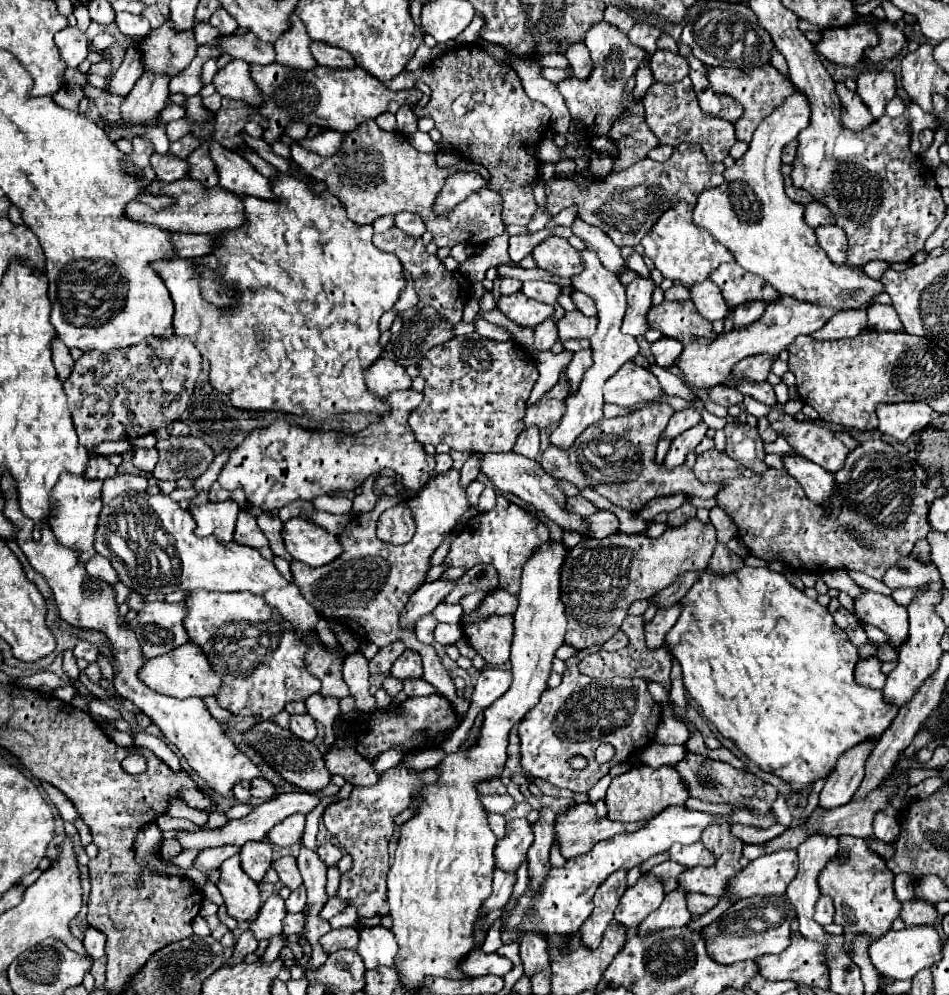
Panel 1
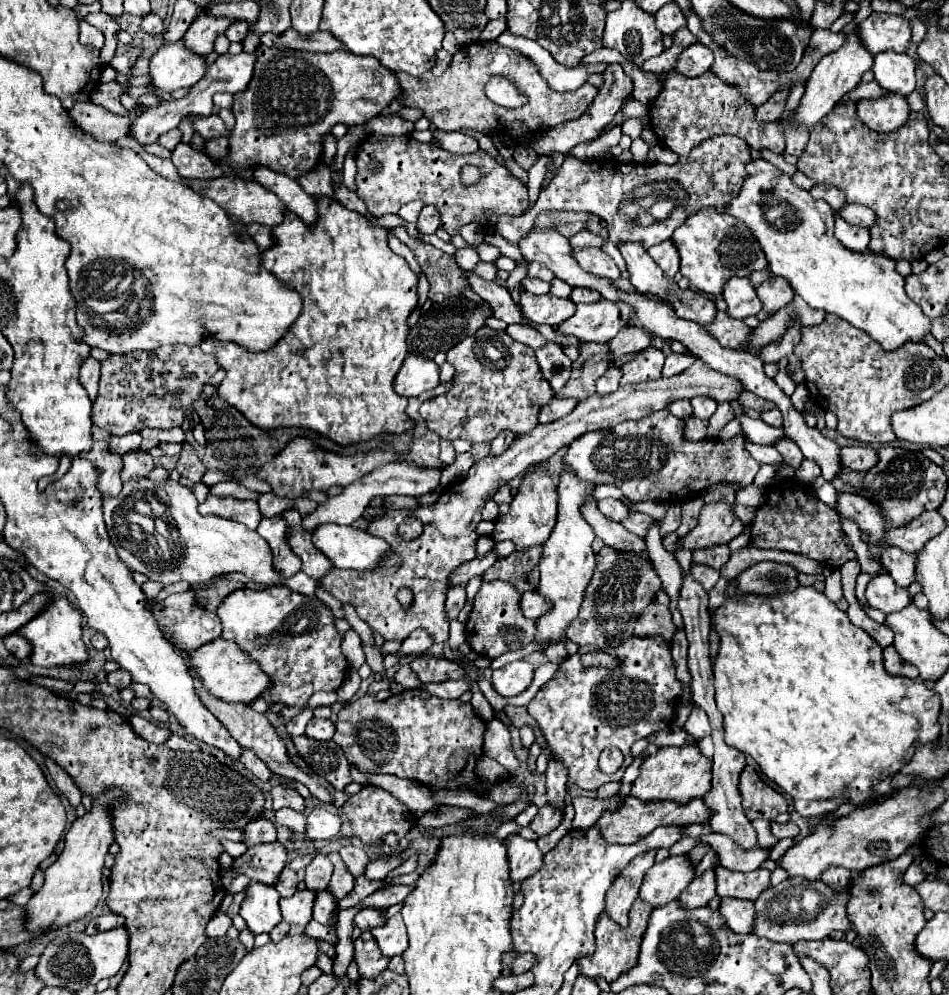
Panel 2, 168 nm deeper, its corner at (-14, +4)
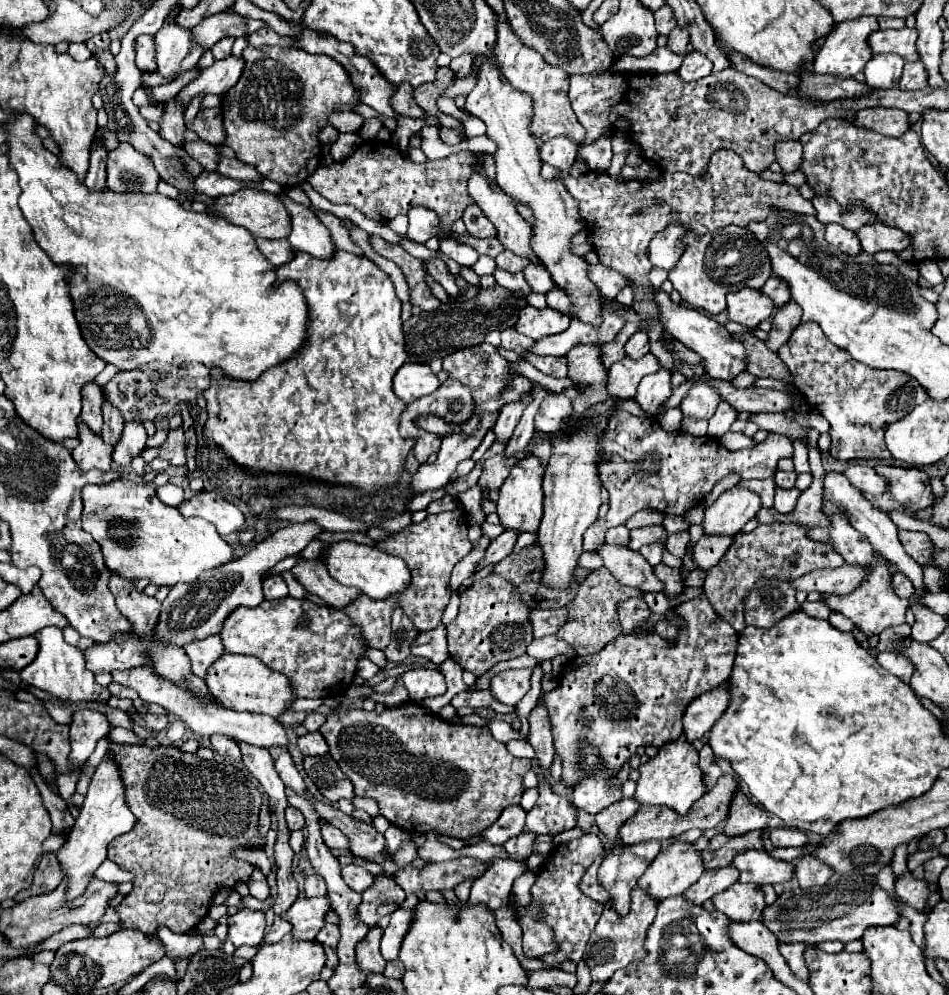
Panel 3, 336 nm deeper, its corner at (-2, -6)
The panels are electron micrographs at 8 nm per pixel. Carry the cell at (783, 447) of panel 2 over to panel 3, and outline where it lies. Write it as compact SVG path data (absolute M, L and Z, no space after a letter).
M777 471L775 475L775 483L783 489L793 489L795 487L795 479L797 479L797 473L787 473L787 471Z

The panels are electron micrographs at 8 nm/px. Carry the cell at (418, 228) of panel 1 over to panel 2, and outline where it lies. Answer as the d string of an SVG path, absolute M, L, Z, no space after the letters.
M433 205L423 207L419 221L417 221L417 227L421 233L435 233L439 227L439 211Z

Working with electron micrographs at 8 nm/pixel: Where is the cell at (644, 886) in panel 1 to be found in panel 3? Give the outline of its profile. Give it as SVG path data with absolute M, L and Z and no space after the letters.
M671 841L647 871L639 879L639 887L653 899L663 901L673 895L681 895L689 889L705 871L701 853L685 841Z

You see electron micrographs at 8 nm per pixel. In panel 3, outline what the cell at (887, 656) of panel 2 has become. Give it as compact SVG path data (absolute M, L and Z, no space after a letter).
M879 653L877 661L883 669L887 669L891 675L899 677L903 683L909 683L911 675L915 673L915 665L905 657L905 655L895 655L895 653Z

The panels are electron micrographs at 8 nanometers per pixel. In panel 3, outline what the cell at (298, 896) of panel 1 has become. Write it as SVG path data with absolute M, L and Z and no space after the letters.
M327 923L325 929L321 929L321 931L317 933L317 941L323 943L323 945L329 945L331 949L335 949L337 943L339 943L339 927Z

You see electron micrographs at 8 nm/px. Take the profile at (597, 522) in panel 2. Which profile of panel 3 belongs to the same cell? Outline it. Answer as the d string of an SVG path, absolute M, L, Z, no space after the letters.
M603 545L599 555L605 561L605 567L615 575L615 579L627 587L635 587L643 593L663 591L665 585L655 577L653 567L645 561L639 551L623 549L617 545Z

